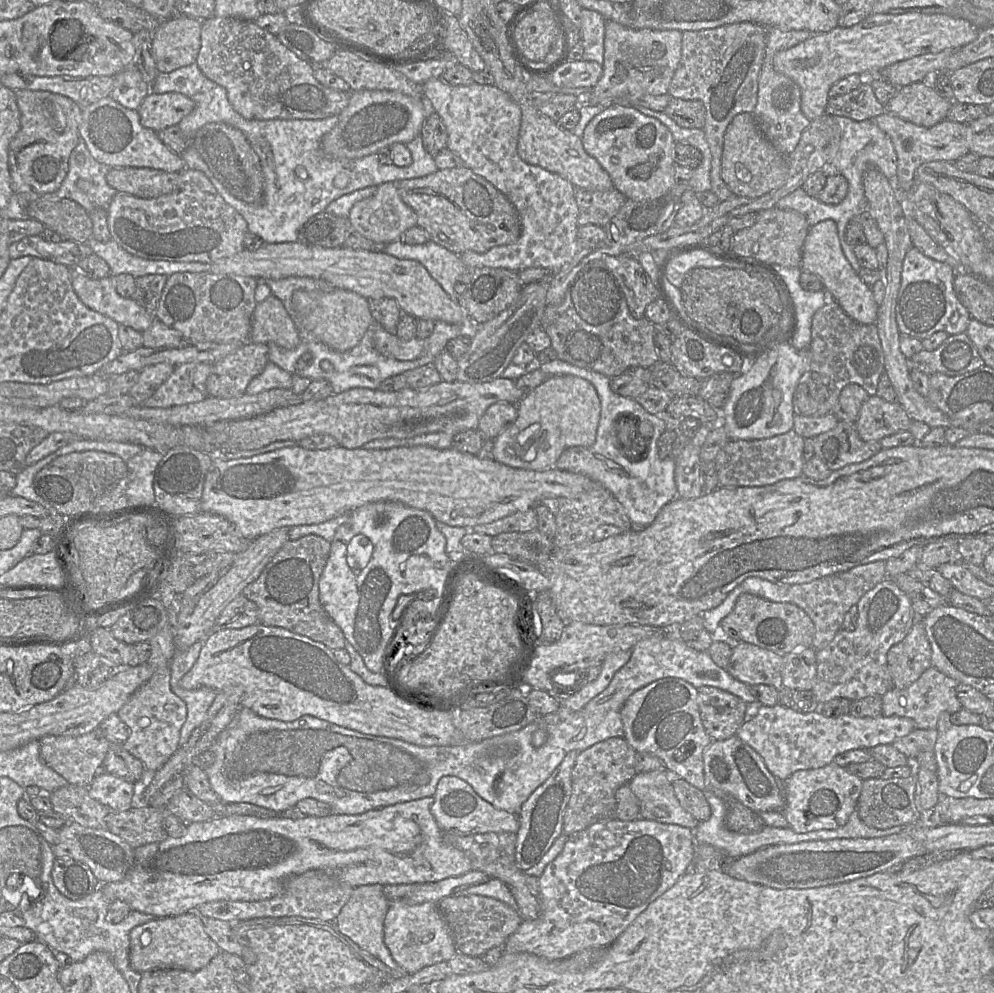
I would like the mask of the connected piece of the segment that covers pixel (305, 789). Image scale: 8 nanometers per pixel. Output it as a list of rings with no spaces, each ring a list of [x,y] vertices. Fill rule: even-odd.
[[[669,630],[666,635],[659,635],[659,636],[643,639],[639,641],[631,649],[631,651],[632,651],[631,657],[629,661],[615,673],[614,677],[612,678],[607,688],[604,691],[602,691],[600,694],[595,696],[593,699],[591,699],[581,710],[571,711],[566,708],[560,707],[555,713],[547,714],[545,716],[540,716],[537,721],[523,727],[520,730],[487,738],[478,742],[465,742],[459,745],[418,746],[400,739],[364,734],[362,732],[352,730],[343,726],[339,726],[334,723],[328,722],[326,720],[322,720],[320,718],[311,715],[304,715],[294,721],[286,722],[286,721],[280,721],[276,719],[265,718],[263,716],[256,714],[249,708],[241,706],[238,709],[237,713],[235,714],[235,717],[232,723],[230,724],[230,726],[226,728],[219,735],[218,739],[212,745],[211,749],[214,754],[214,761],[209,766],[207,766],[205,772],[208,775],[211,787],[216,792],[216,794],[220,797],[222,804],[231,804],[231,803],[255,804],[257,806],[261,806],[273,810],[279,815],[287,818],[301,818],[306,816],[296,806],[296,804],[300,800],[303,800],[305,798],[314,798],[318,801],[327,803],[332,809],[332,814],[354,815],[354,814],[361,814],[370,810],[383,808],[396,803],[408,802],[424,797],[433,797],[437,788],[437,784],[443,776],[456,776],[461,778],[462,780],[467,782],[482,799],[489,802],[494,807],[504,811],[518,814],[522,804],[541,784],[543,784],[550,777],[550,775],[561,764],[561,762],[564,760],[564,758],[568,753],[570,753],[571,751],[586,750],[589,747],[593,746],[594,744],[607,740],[609,738],[623,737],[624,729],[623,729],[623,723],[621,719],[621,710],[625,702],[635,691],[647,686],[648,684],[654,681],[663,678],[669,678],[669,677],[679,678],[690,683],[696,689],[702,686],[712,686],[730,692],[738,696],[739,698],[741,698],[746,703],[751,703],[756,700],[747,684],[735,679],[727,672],[727,670],[717,666],[707,651],[700,652],[689,647],[686,642],[684,642],[674,634],[674,630]],[[540,727],[545,729],[547,733],[547,740],[544,745],[535,748],[532,745],[532,735]]]

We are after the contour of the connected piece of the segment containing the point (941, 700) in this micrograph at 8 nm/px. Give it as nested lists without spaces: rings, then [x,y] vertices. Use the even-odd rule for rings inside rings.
[[[930,666],[918,680],[907,688],[893,688],[883,695],[882,715],[910,718],[915,722],[916,729],[937,729],[938,719],[942,712],[948,712],[952,715],[962,709],[956,694],[958,684],[956,680]]]

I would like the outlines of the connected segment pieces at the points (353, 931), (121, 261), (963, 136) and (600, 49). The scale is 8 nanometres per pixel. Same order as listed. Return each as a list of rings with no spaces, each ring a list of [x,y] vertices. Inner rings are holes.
[[[380,884],[356,887],[348,902],[338,914],[334,924],[342,935],[348,937],[361,949],[386,964],[394,977],[402,977],[407,975],[407,973],[395,962],[384,943],[384,920],[390,901],[385,897],[383,890],[384,886]]]
[[[91,237],[87,245],[93,252],[106,261],[112,276],[130,274],[134,278],[149,274],[170,276],[177,272],[209,272],[210,265],[202,262],[172,262],[147,260],[134,256],[121,248],[114,240],[101,242]]]
[[[889,112],[874,117],[879,128],[891,139],[897,154],[897,189],[909,191],[914,185],[918,167],[927,162],[956,162],[969,152],[967,145],[967,124],[944,119],[932,127],[923,127],[907,122]]]
[[[582,8],[581,40],[584,46],[582,59],[604,63],[605,18],[597,11]]]

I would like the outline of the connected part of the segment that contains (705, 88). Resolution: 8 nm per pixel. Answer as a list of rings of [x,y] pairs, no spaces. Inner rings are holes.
[[[737,22],[715,28],[682,32],[681,59],[668,93],[685,100],[700,100],[706,111],[703,131],[711,151],[711,190],[719,202],[733,193],[721,177],[724,134],[739,113],[752,113],[757,103],[758,79],[763,64],[767,29],[753,22]]]

